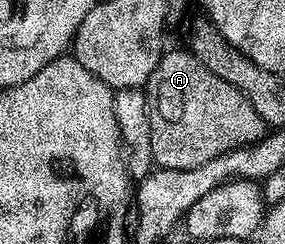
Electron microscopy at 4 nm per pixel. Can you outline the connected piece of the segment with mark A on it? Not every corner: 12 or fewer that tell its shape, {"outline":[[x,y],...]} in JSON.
{"outline":[[189,50],[144,85],[158,168],[247,148],[268,125]]}

